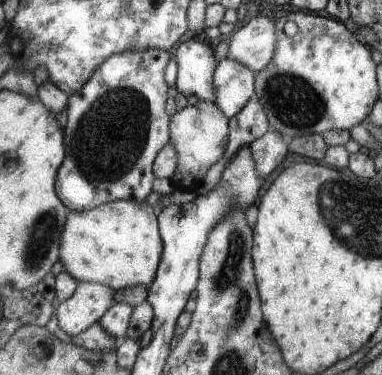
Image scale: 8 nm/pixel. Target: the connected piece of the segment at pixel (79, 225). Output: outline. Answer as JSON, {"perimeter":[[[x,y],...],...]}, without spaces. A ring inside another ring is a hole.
{"perimeter":[[[114,200],[86,211],[69,211],[60,237],[59,261],[64,271],[83,282],[108,285],[112,290],[128,286],[149,287],[163,253],[158,217],[145,202]]]}

